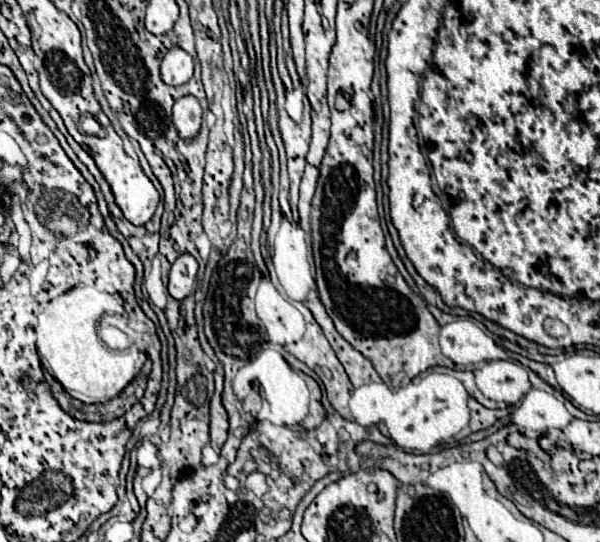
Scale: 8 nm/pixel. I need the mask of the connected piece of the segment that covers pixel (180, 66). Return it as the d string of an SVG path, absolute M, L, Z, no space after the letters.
M172 47L164 59L162 59L162 65L160 65L160 71L162 71L162 81L166 85L184 85L192 79L192 73L194 73L194 61L192 57L180 49L180 47Z

